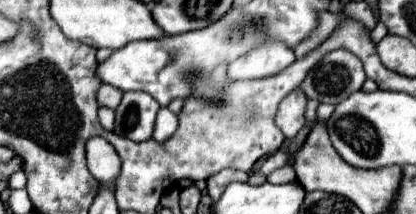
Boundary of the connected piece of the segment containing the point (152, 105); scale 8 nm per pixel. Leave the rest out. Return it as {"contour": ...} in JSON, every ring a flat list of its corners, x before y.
{"contour":[[125,92,119,108,115,110,115,134,133,142,149,140,155,126,159,102,147,92]]}

